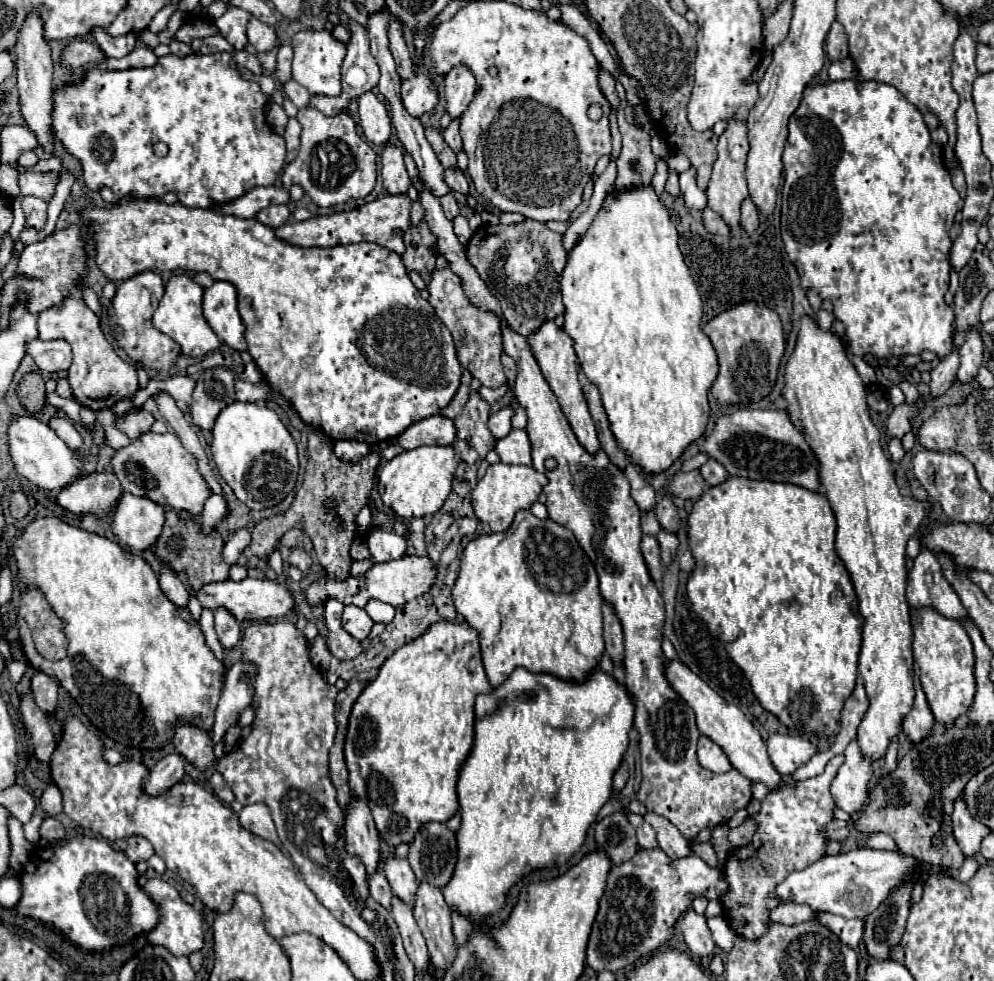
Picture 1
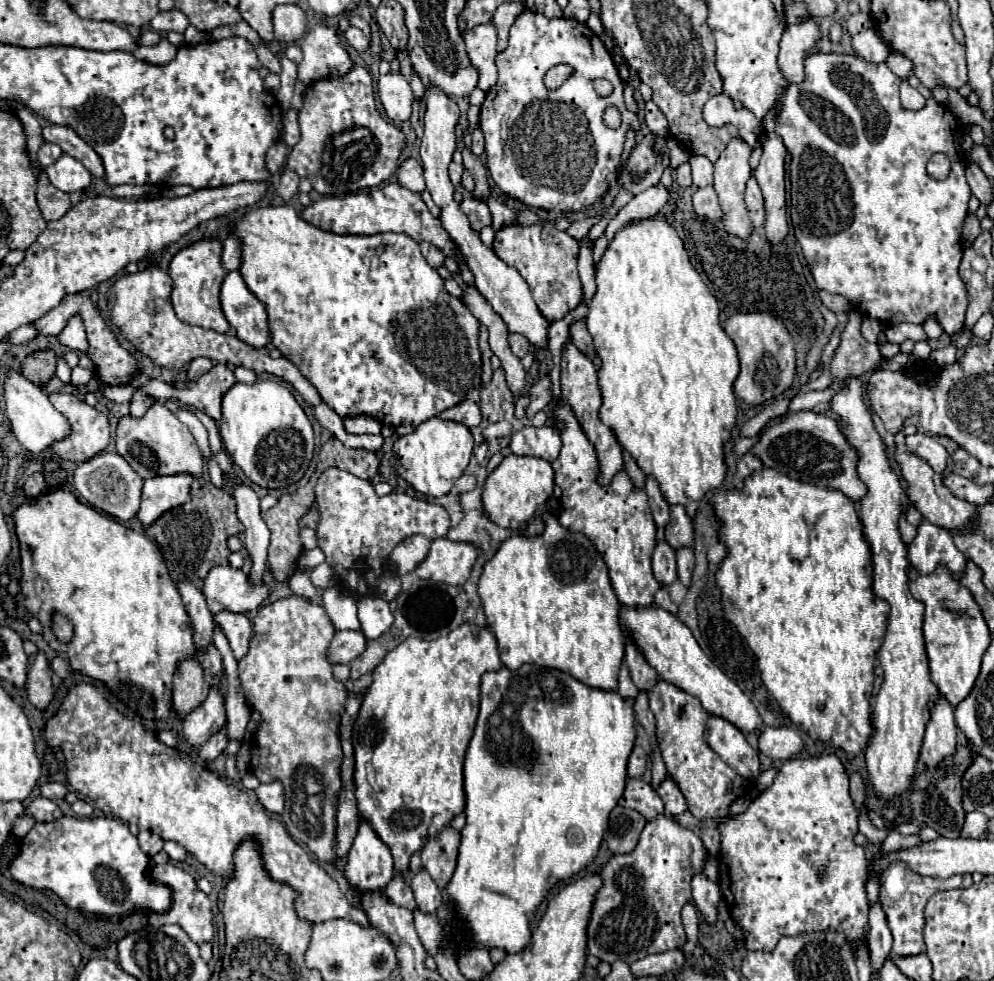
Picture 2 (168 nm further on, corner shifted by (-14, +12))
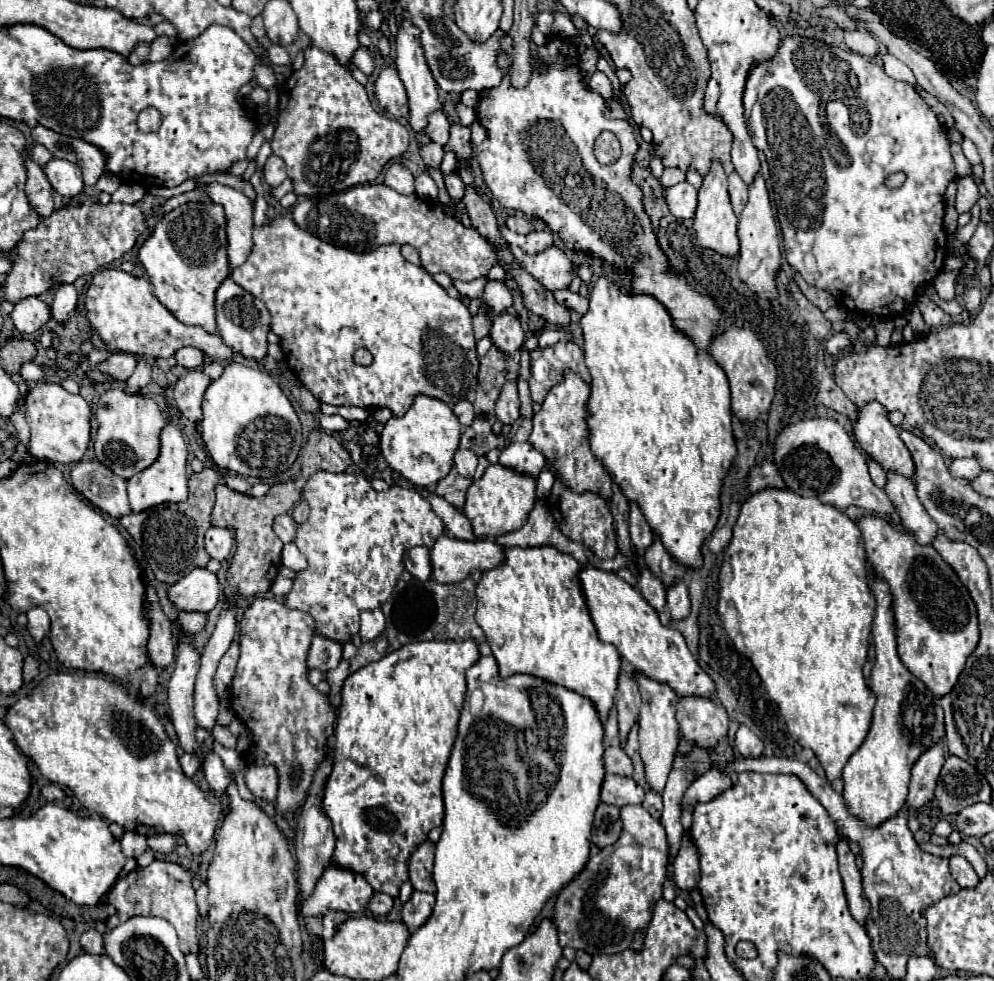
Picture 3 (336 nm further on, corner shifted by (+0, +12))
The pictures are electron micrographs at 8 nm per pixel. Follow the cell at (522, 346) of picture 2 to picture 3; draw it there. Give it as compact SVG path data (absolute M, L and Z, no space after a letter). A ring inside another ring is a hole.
M504 313L496 317L490 329L490 339L504 353L510 353L510 355L516 353L524 343L524 331L520 327L518 317L512 313Z

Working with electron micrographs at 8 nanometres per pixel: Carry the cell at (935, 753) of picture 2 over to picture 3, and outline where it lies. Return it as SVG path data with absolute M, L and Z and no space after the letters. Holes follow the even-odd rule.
M938 741L938 745L932 745L930 749L926 749L926 753L922 753L922 757L918 757L910 777L910 793L906 801L908 807L916 809L916 807L928 807L932 803L936 779L940 775L944 761L946 757L942 741Z

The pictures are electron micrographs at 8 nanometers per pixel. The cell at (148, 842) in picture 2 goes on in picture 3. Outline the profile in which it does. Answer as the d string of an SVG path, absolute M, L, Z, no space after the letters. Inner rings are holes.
M126 831L124 837L120 839L120 843L122 843L122 851L126 857L140 857L148 849L146 837L138 835L134 831Z

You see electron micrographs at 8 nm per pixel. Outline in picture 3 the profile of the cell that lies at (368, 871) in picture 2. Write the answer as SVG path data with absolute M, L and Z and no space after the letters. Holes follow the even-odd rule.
M332 863L320 881L316 883L314 893L302 905L302 915L324 915L328 911L346 911L358 913L366 909L374 889L366 881L362 873L354 873L352 869L344 869Z

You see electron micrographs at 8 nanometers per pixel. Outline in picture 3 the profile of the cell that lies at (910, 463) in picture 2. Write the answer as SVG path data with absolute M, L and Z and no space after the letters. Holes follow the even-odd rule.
M868 403L864 409L860 409L858 421L854 423L854 435L858 445L884 471L894 469L894 473L902 473L904 477L914 479L914 461L910 451L878 403Z

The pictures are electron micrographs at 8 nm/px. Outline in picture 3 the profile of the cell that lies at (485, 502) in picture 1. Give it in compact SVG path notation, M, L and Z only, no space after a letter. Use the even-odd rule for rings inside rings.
M500 463L488 465L482 479L472 481L466 493L464 515L470 519L472 529L478 537L498 537L502 533L510 533L520 529L526 523L526 517L536 501L536 479L518 473L516 469L504 467Z

